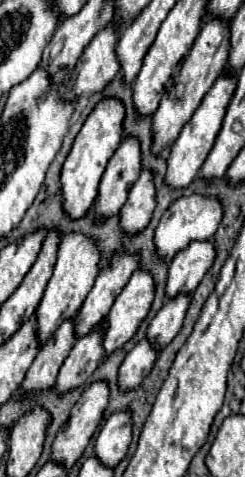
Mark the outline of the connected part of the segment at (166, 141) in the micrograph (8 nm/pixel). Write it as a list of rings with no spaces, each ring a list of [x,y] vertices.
[[[209,20],[203,24],[199,36],[195,38],[195,44],[187,56],[187,60],[183,62],[183,68],[175,80],[175,84],[171,86],[171,90],[167,90],[167,94],[163,96],[157,112],[153,114],[153,126],[151,126],[151,152],[155,156],[161,156],[165,148],[169,148],[181,128],[191,120],[195,108],[201,104],[203,96],[209,92],[209,88],[215,84],[215,80],[219,78],[219,72],[225,70],[225,62],[227,62],[227,52],[229,52],[229,26],[223,24],[221,20]]]

